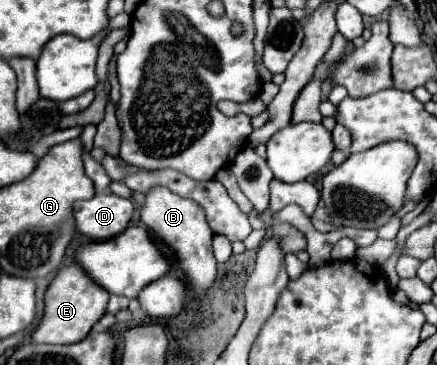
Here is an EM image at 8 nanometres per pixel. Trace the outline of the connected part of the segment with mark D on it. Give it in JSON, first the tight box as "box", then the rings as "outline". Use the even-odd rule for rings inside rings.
{"box":[72,191,134,241],"outline":[[[102,191],[92,199],[76,201],[72,215],[78,233],[92,241],[106,241],[120,235],[128,227],[132,211],[134,205],[130,199]]]}

